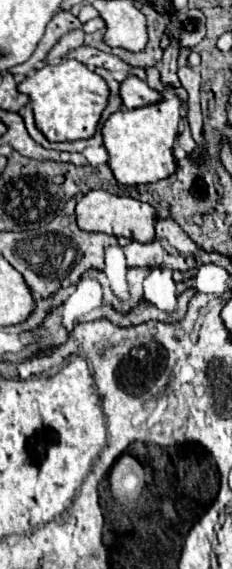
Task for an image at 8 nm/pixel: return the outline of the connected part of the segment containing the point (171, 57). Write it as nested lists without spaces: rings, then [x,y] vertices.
[[[170,41],[170,45],[164,49],[164,57],[162,57],[162,65],[158,67],[160,69],[160,75],[162,75],[162,81],[166,85],[172,85],[172,89],[176,89],[176,85],[180,85],[180,79],[178,79],[178,55],[180,55],[180,43],[178,41]]]

